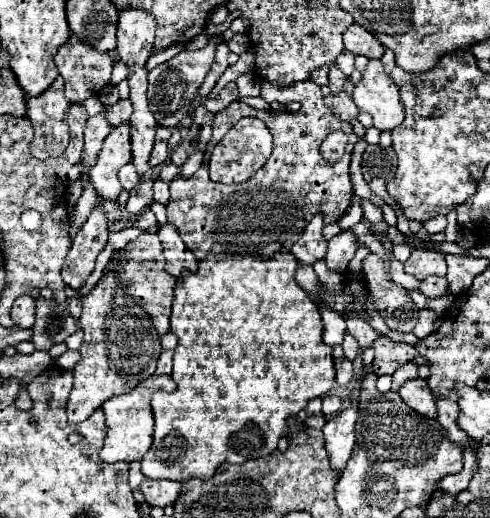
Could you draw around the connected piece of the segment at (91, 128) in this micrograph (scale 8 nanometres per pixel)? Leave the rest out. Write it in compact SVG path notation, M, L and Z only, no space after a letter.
M105 110L87 120L87 126L85 126L85 148L83 148L83 158L81 158L83 166L93 166L95 164L97 154L101 150L101 144L107 138L109 132L111 132L111 126L105 122Z

